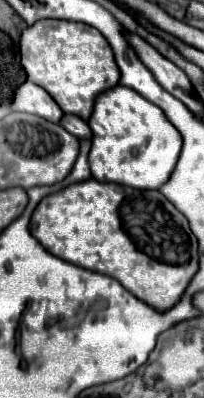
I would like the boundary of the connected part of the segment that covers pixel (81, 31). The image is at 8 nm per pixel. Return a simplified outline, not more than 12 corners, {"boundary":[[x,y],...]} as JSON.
{"boundary":[[54,19],[22,33],[28,81],[90,119],[120,81],[94,27]]}

